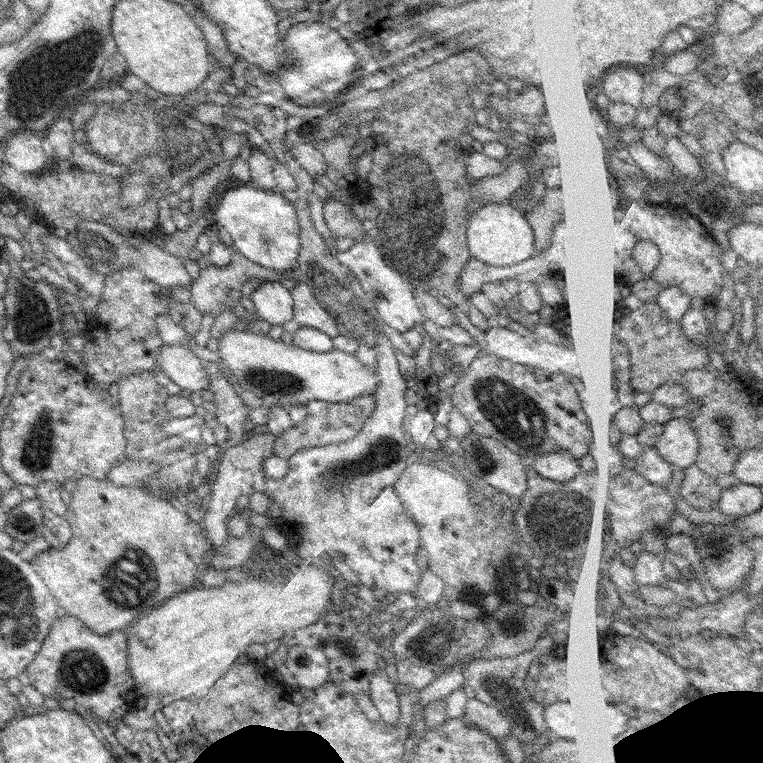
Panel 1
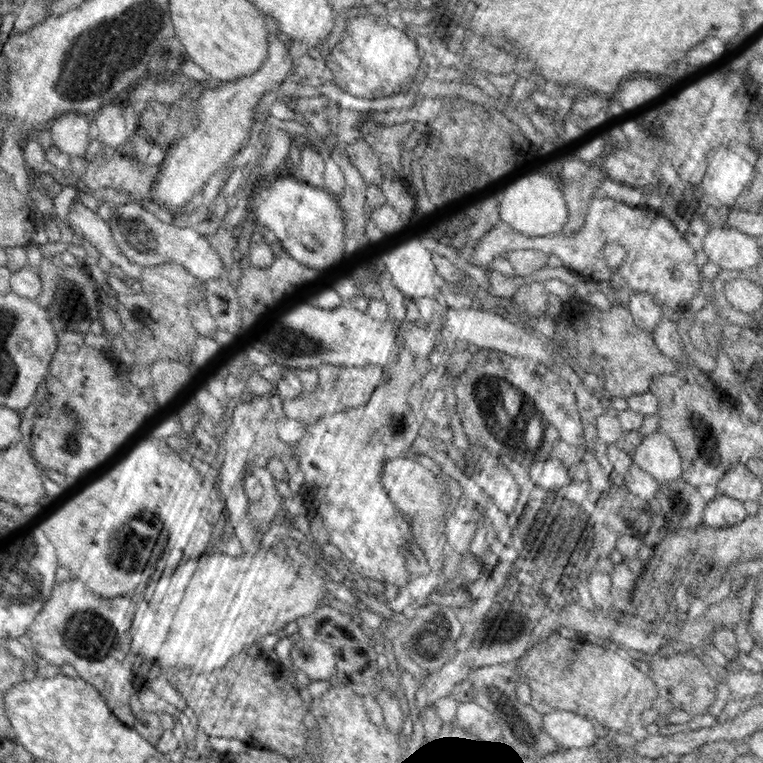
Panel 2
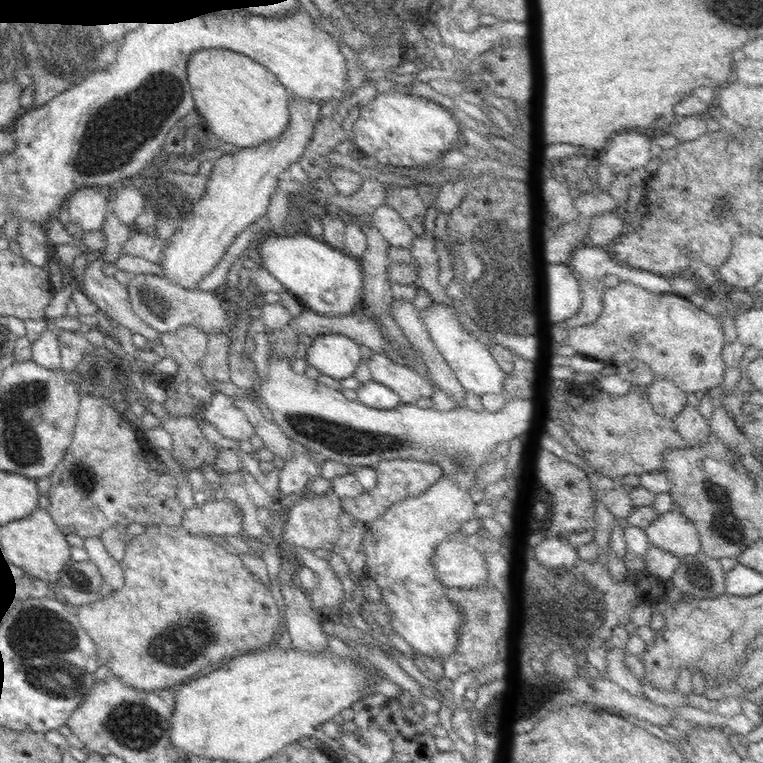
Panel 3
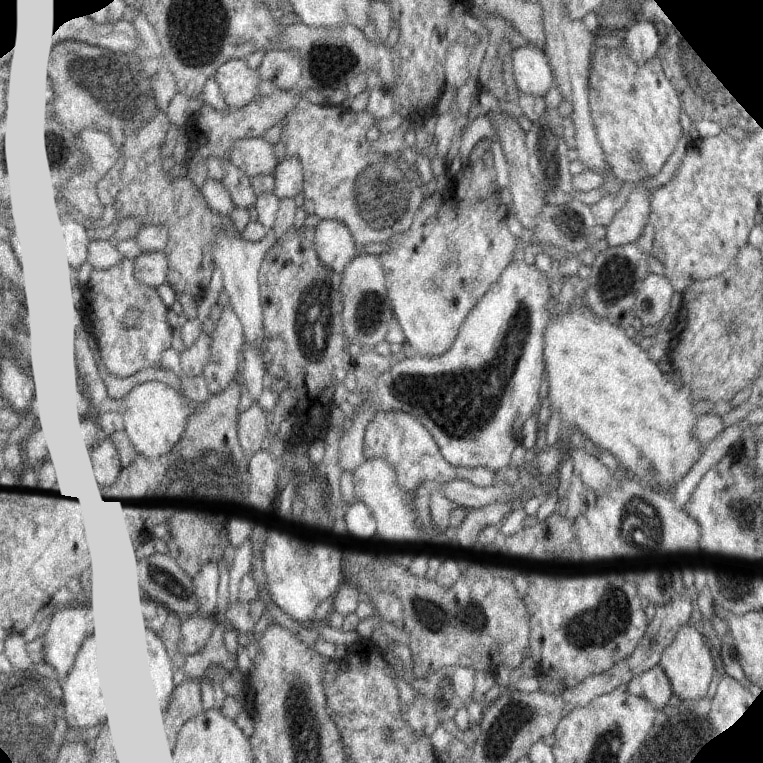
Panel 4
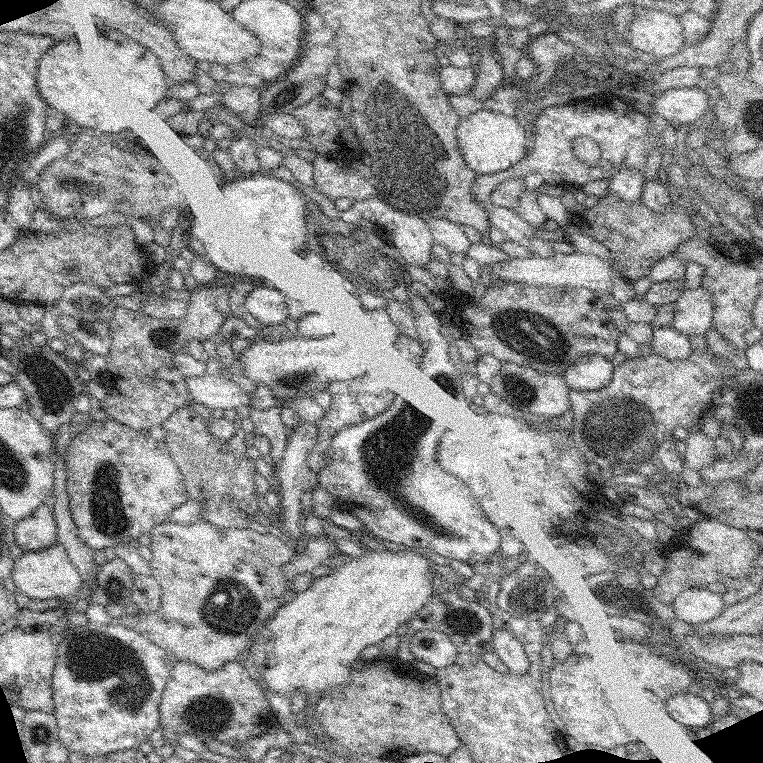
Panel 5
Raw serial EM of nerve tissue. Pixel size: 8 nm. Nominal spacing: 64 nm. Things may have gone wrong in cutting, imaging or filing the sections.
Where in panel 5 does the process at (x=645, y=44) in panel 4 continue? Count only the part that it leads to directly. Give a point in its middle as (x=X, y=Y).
(x=686, y=710)

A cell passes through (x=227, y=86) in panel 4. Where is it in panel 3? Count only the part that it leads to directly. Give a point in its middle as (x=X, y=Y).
(x=759, y=556)

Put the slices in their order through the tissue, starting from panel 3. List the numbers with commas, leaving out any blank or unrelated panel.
3, 2, 1, 5, 4

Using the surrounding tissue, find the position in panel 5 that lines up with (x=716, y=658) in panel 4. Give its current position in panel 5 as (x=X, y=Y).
(x=36, y=605)

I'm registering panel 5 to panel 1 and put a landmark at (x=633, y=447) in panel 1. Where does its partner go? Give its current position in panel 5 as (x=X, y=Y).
(x=651, y=335)

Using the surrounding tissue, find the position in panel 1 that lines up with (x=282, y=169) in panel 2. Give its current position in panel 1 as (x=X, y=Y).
(x=234, y=176)

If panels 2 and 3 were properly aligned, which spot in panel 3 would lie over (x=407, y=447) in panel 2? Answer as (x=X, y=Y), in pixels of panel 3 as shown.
(x=466, y=530)

